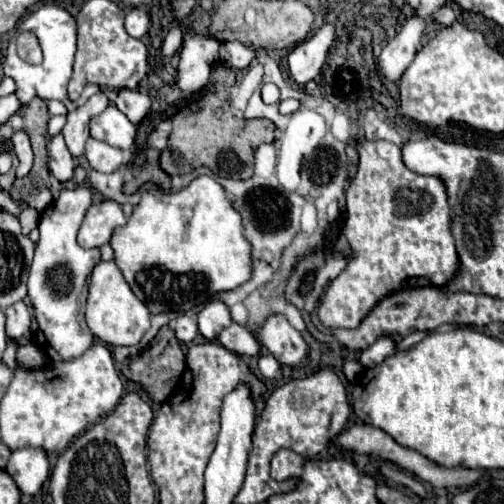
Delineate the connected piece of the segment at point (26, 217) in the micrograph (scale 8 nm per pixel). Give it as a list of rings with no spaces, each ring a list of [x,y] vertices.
[[[24,207],[22,213],[20,213],[20,223],[22,223],[22,233],[28,235],[36,225],[38,225],[38,219],[40,219],[40,213],[36,209],[30,209],[30,207]]]

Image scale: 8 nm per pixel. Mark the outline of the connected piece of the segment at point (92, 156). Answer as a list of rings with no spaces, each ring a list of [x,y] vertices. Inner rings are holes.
[[[90,137],[86,141],[86,159],[92,169],[96,169],[100,173],[112,173],[114,169],[118,169],[122,165],[124,155],[120,149]]]

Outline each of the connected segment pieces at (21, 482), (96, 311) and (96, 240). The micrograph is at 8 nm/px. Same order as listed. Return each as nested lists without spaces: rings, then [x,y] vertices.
[[[16,449],[10,455],[6,473],[26,495],[36,495],[50,475],[50,461],[44,449]]]
[[[100,261],[90,275],[90,291],[86,303],[86,323],[94,337],[108,345],[136,345],[150,329],[148,307],[132,293],[114,261]]]
[[[104,199],[100,203],[92,203],[78,231],[78,245],[84,249],[102,247],[104,243],[110,241],[114,227],[124,223],[126,223],[126,215],[122,213],[116,201]]]

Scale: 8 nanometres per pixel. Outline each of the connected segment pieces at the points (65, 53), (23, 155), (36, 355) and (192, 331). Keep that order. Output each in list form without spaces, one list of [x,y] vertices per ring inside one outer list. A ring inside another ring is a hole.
[[[42,5],[36,13],[32,13],[18,25],[18,33],[20,31],[32,31],[38,37],[40,47],[44,51],[44,61],[40,65],[28,65],[26,61],[20,61],[20,57],[16,53],[16,43],[10,41],[10,45],[8,45],[8,51],[6,51],[6,57],[2,63],[2,67],[4,67],[2,71],[4,71],[4,75],[8,75],[16,81],[16,95],[22,103],[28,103],[36,95],[44,101],[58,99],[66,105],[68,111],[74,111],[76,107],[84,105],[94,93],[100,91],[98,85],[88,85],[76,103],[68,101],[68,97],[66,97],[66,85],[72,77],[72,65],[74,65],[74,53],[76,53],[76,21],[66,9],[62,9],[58,5]]]
[[[16,131],[12,133],[12,137],[6,143],[6,149],[12,151],[18,159],[16,163],[16,177],[24,177],[28,175],[30,167],[32,167],[32,149],[30,149],[30,139],[24,131]]]
[[[20,345],[16,353],[16,361],[24,369],[40,369],[44,363],[42,349],[36,345]]]
[[[180,315],[176,319],[176,325],[174,325],[174,331],[176,331],[176,337],[184,343],[192,343],[194,337],[198,335],[198,325],[196,325],[196,319],[190,317],[190,315]]]

